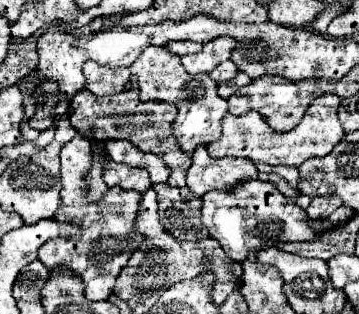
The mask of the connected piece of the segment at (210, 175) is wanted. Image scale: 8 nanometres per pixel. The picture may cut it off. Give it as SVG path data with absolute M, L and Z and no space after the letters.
M199 145L191 159L193 163L187 171L187 187L193 189L197 197L213 189L231 189L237 181L259 175L253 161L245 157L213 159L209 157L205 145Z

